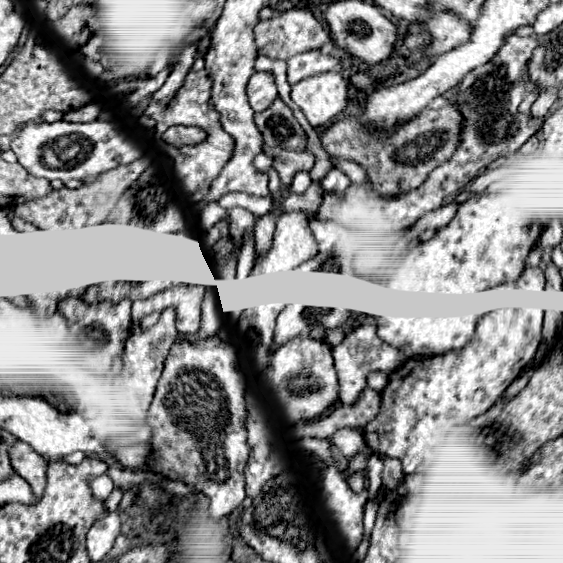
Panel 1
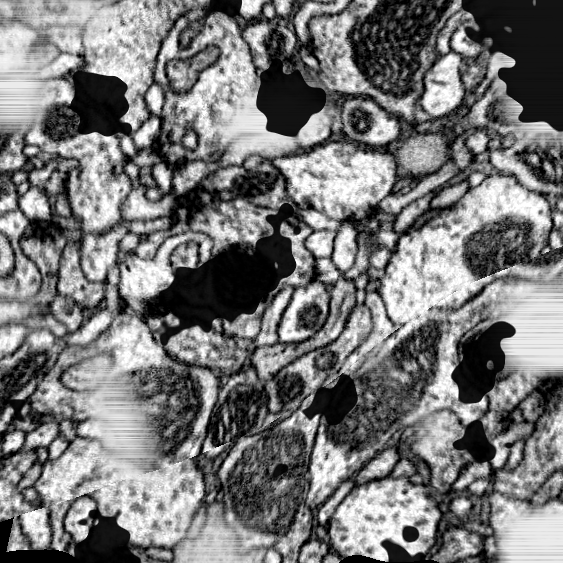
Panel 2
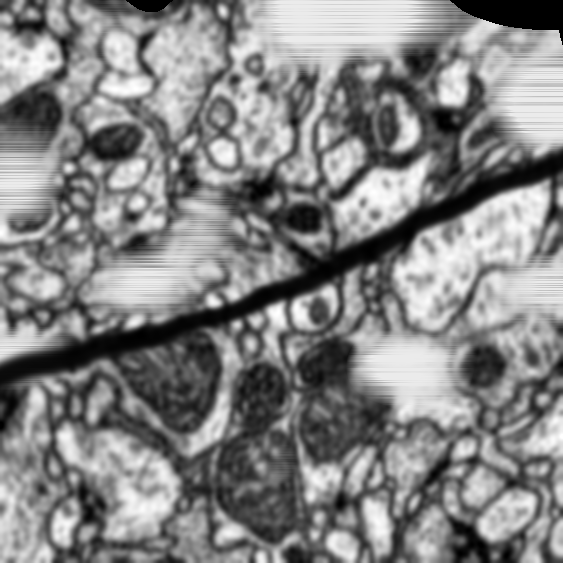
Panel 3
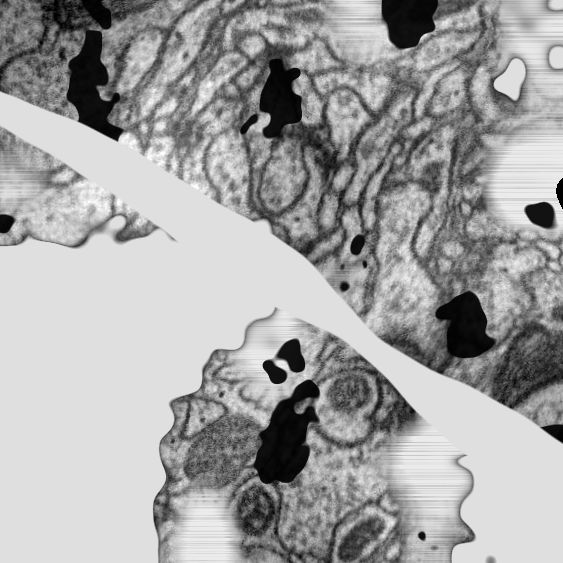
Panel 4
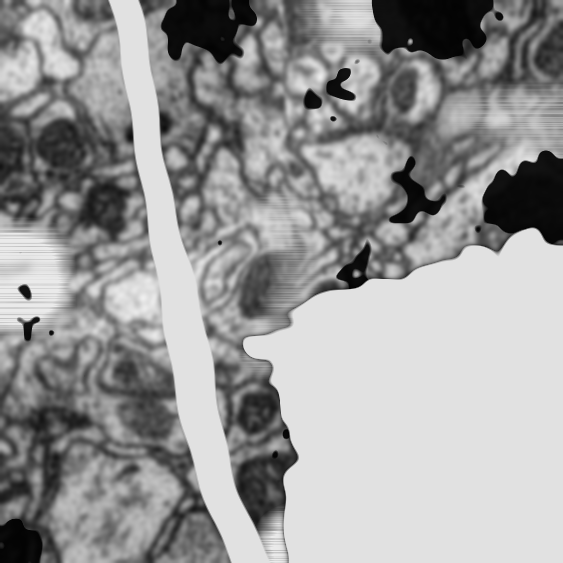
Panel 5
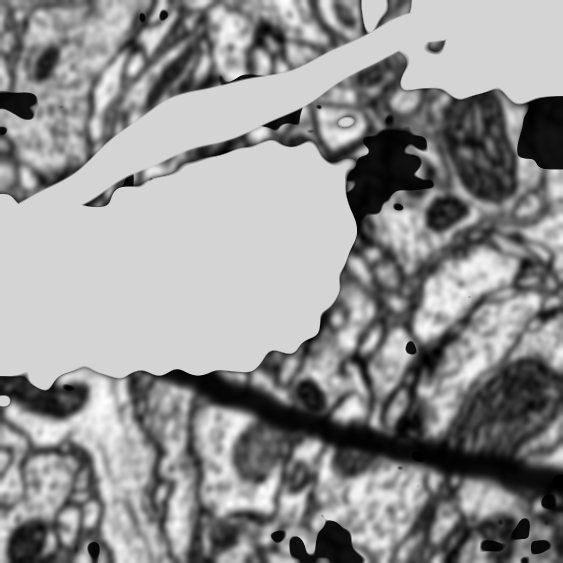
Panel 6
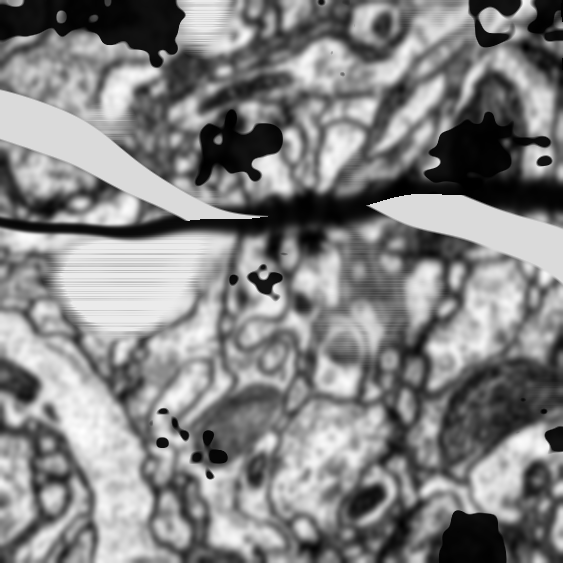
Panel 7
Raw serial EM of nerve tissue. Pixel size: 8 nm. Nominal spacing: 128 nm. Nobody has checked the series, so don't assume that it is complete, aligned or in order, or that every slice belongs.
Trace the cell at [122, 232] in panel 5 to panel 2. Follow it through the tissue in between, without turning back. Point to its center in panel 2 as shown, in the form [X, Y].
[138, 207]

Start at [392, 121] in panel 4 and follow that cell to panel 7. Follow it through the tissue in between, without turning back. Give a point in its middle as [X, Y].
[427, 98]

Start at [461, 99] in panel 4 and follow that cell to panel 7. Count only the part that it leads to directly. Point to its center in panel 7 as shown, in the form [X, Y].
[396, 167]

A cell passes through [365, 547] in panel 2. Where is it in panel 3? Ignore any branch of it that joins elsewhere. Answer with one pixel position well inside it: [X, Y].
[372, 521]

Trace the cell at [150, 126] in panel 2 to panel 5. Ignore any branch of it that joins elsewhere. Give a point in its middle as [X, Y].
[178, 160]

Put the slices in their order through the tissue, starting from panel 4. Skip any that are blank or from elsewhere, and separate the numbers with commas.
4, 7, 6, 1, 3, 2, 5

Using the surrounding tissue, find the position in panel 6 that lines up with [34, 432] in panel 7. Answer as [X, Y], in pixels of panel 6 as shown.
[58, 455]

